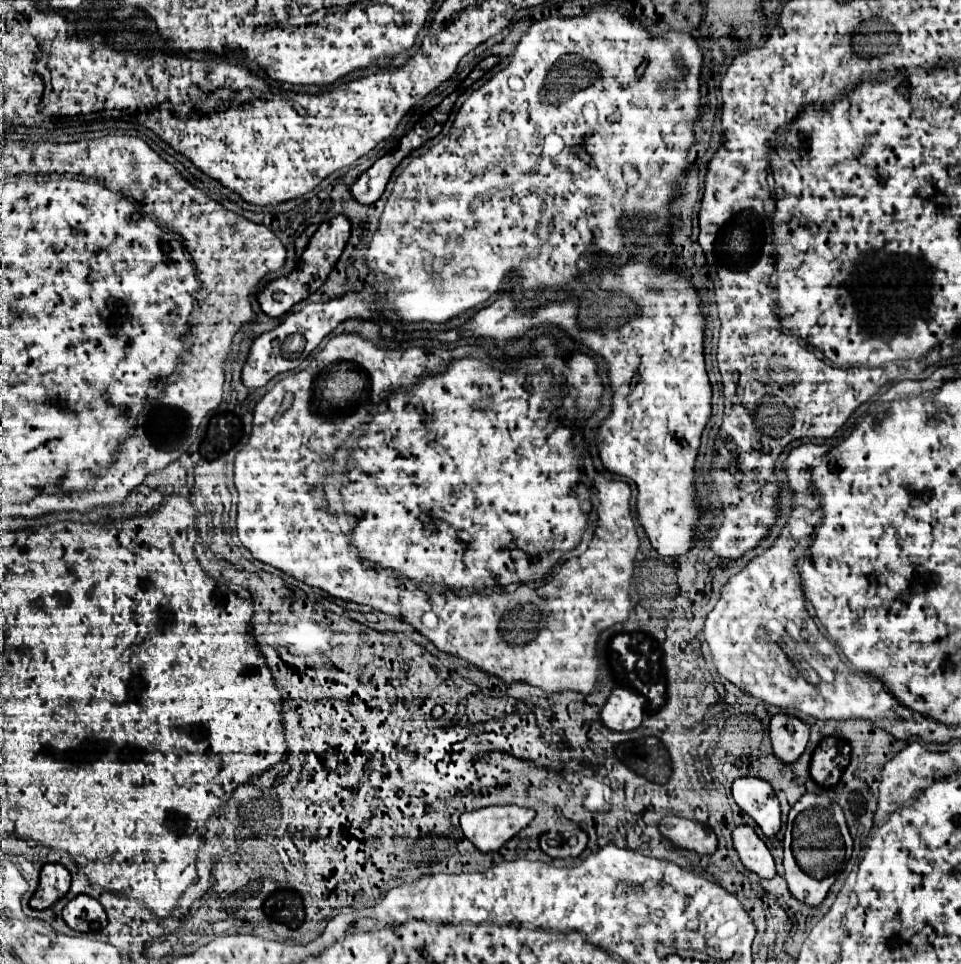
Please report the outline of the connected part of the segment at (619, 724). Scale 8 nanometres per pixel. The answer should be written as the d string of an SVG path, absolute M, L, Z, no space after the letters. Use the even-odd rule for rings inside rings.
M613 688L601 708L601 720L611 730L627 732L641 726L643 714L627 712L627 688Z

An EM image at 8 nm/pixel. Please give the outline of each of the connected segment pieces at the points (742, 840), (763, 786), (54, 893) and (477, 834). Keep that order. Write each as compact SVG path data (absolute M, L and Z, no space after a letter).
M739 826L733 830L733 846L741 858L741 864L761 878L775 876L775 862L765 842L749 826Z
M739 778L733 782L733 800L749 814L767 838L773 838L781 828L781 810L773 788L759 778Z
M45 864L41 870L41 880L39 888L31 898L31 908L35 910L45 910L57 900L61 900L71 886L71 874L65 866L61 864Z
M515 804L507 806L487 806L473 812L461 814L461 828L467 840L483 854L497 852L507 840L519 834L535 818L531 808L521 808Z

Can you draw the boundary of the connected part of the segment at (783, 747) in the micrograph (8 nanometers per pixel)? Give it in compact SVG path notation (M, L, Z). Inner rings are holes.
M777 714L771 720L771 744L777 758L785 764L793 764L809 742L809 728L795 716Z

